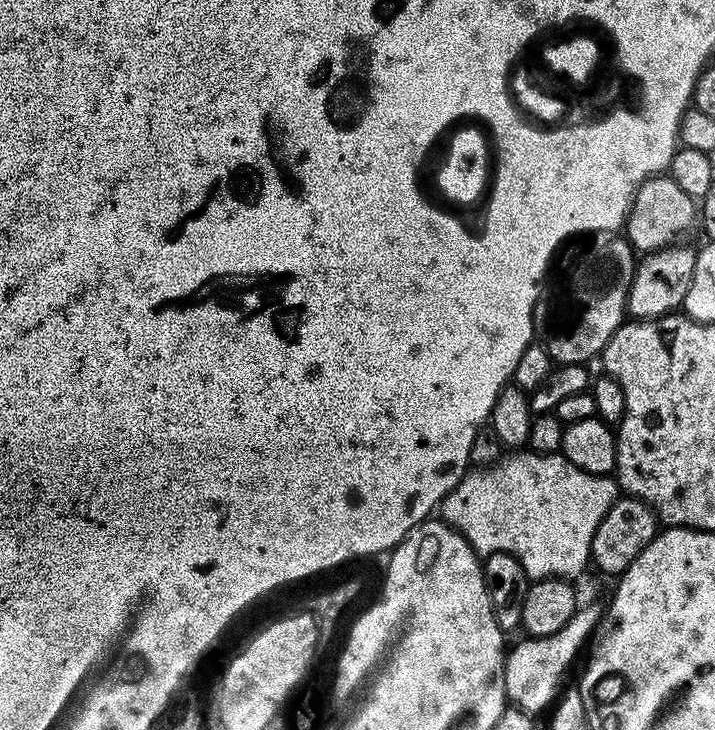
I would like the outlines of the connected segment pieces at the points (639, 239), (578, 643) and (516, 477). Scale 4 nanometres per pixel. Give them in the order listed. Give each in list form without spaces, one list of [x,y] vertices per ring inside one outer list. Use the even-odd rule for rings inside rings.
[[[670,174],[649,176],[638,186],[632,200],[632,209],[626,221],[626,239],[637,253],[647,254],[660,252],[671,245],[688,227],[698,220],[698,204],[686,190],[678,187],[678,182]]]
[[[595,602],[585,608],[577,608],[576,613],[566,622],[566,626],[558,630],[558,634],[524,638],[513,652],[511,649],[504,662],[504,685],[509,701],[524,712],[548,712],[550,706],[557,703],[558,697],[565,690],[566,681],[569,679],[568,671],[571,670],[580,647],[589,643],[588,635],[592,632],[592,636],[597,631],[601,620],[602,608]]]
[[[512,450],[507,454],[501,455],[499,460],[487,466],[476,466],[471,470],[465,471],[455,486],[448,491],[448,495],[440,502],[438,509],[439,515],[445,524],[450,525],[456,533],[458,533],[465,542],[472,547],[473,552],[477,554],[487,554],[489,552],[505,552],[514,558],[518,558],[518,562],[524,568],[524,575],[529,581],[534,580],[567,580],[575,581],[575,576],[583,570],[584,566],[588,566],[592,555],[592,539],[594,538],[594,530],[598,530],[598,522],[602,522],[602,518],[610,510],[610,506],[618,498],[618,485],[611,475],[595,476],[586,470],[578,470],[578,466],[574,466],[574,462],[570,462],[563,456],[554,452],[534,452],[531,450]]]

